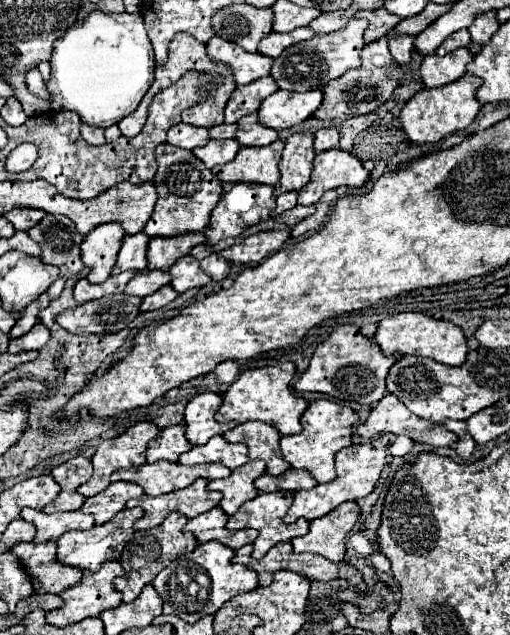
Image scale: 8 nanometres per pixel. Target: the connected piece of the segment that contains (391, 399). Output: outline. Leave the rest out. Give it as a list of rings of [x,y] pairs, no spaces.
[[[386,394],[370,412],[368,420],[360,424],[358,434],[362,438],[372,438],[380,432],[392,432],[392,434],[406,434],[414,442],[430,444],[434,448],[438,446],[450,446],[458,438],[446,430],[440,424],[426,422],[412,414],[394,394]]]

